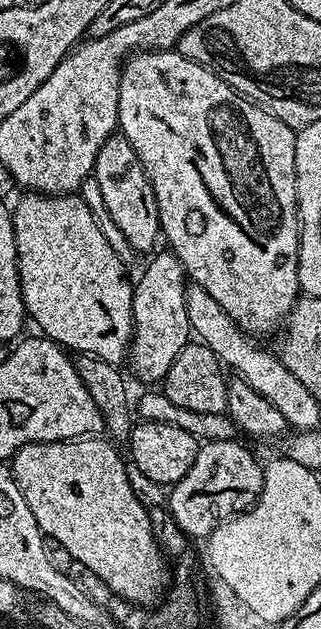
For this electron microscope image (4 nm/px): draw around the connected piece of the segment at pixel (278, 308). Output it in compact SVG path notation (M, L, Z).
M176 49L141 51L125 62L116 122L119 134L127 137L146 169L158 201L163 238L168 238L167 246L182 261L187 278L206 289L249 335L279 332L302 294L298 277L297 132Z

